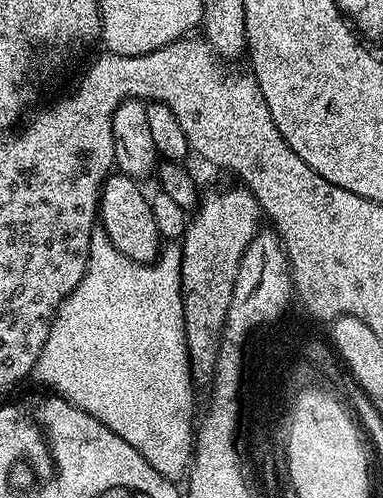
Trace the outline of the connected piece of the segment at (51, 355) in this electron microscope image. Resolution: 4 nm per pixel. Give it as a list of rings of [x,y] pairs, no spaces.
[[[93,227],[86,273],[52,316],[52,328],[38,361],[32,367],[31,378],[44,386],[41,388],[62,396],[78,409],[90,413],[90,417],[102,421],[102,425],[118,433],[126,445],[134,445],[134,449],[138,449],[138,453],[142,453],[162,477],[180,481],[187,476],[194,454],[194,384],[188,364],[182,313],[180,246],[161,246],[159,263],[160,271],[155,271],[155,266],[130,261],[130,257],[114,249],[103,227]]]

